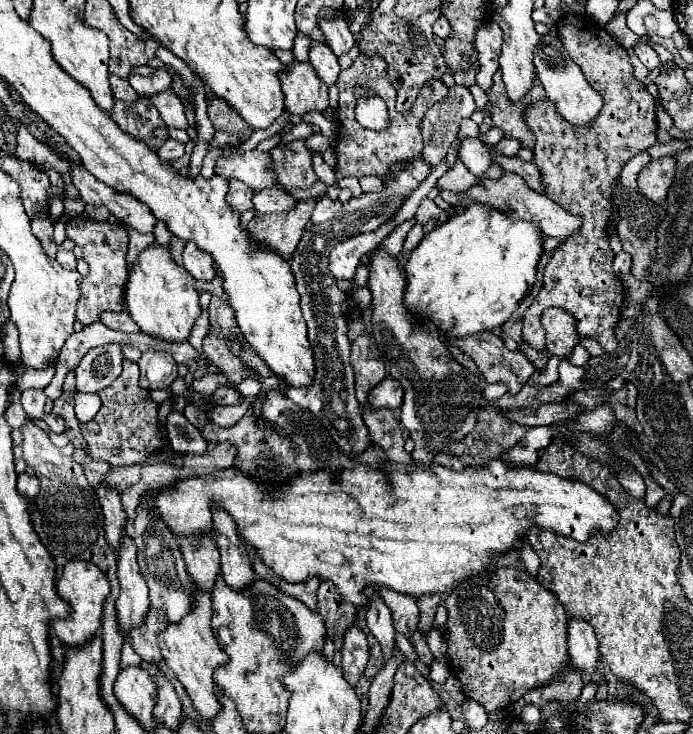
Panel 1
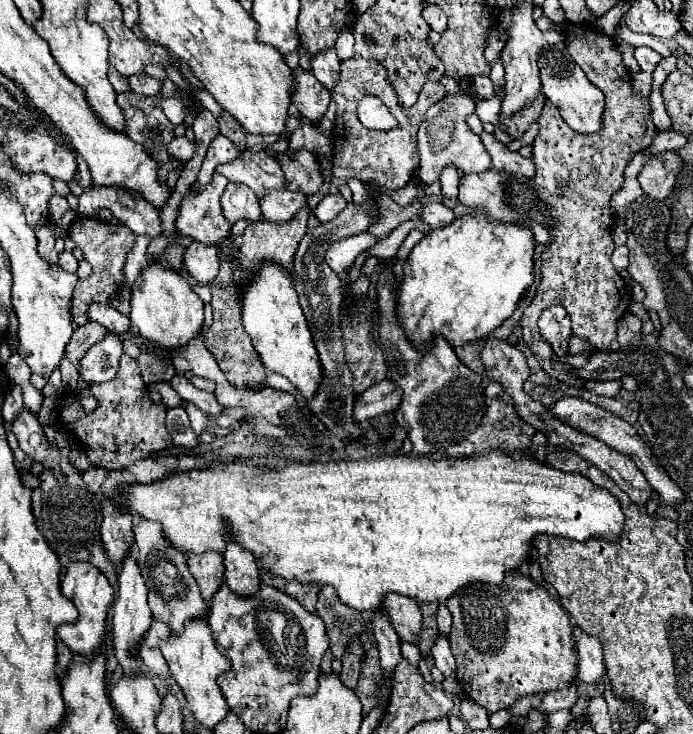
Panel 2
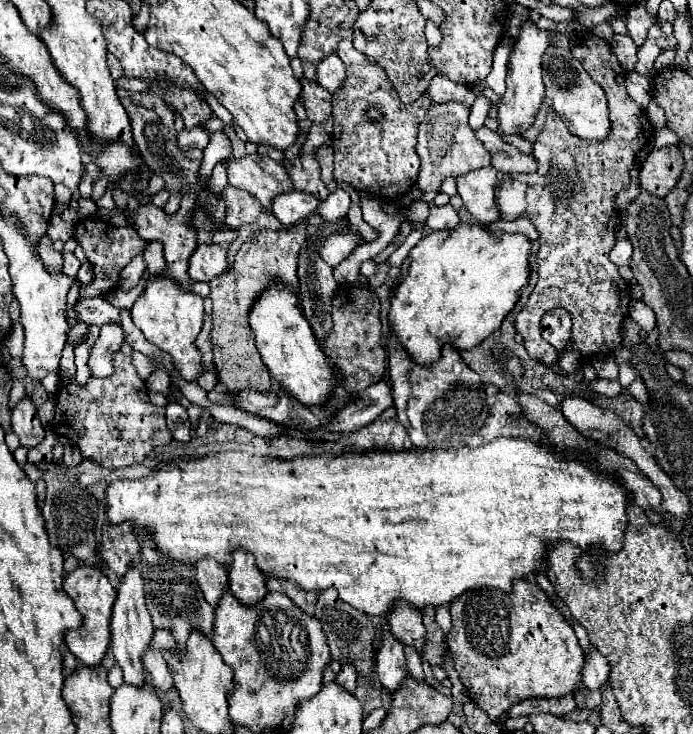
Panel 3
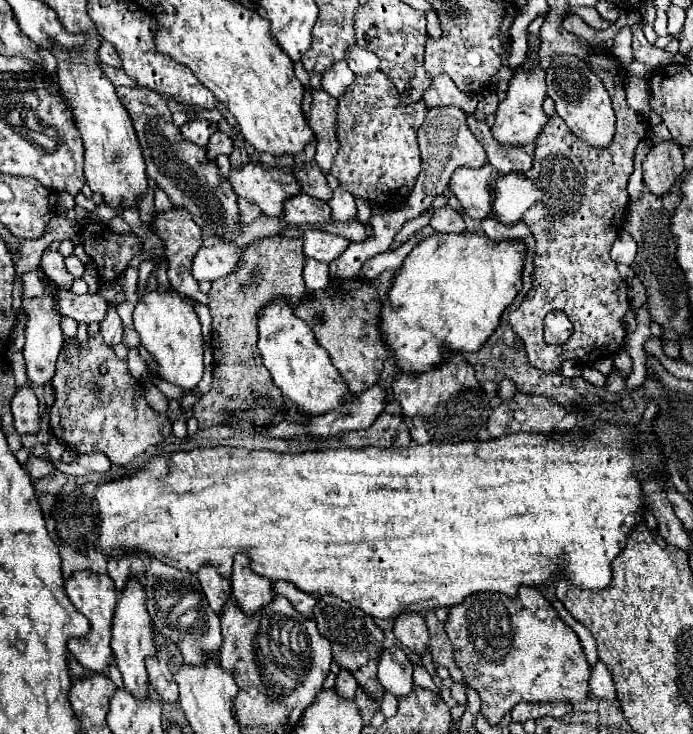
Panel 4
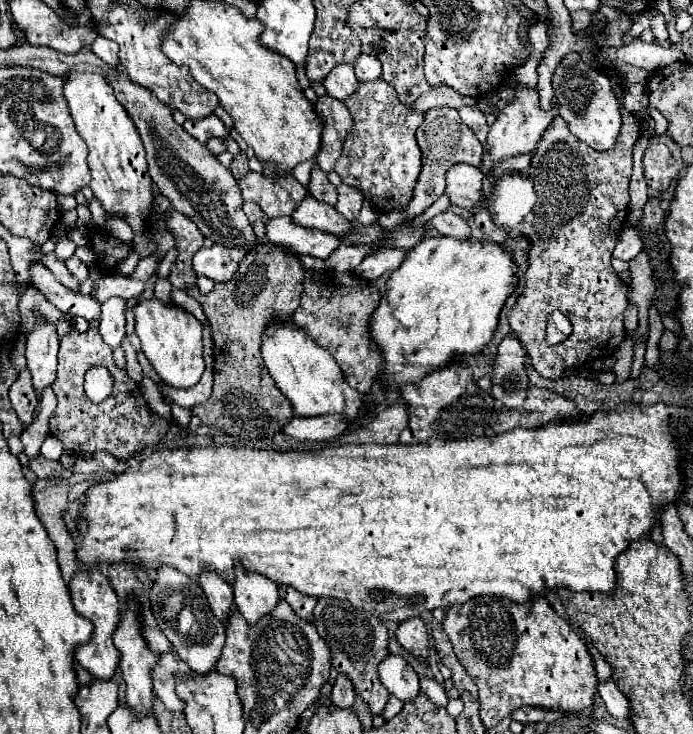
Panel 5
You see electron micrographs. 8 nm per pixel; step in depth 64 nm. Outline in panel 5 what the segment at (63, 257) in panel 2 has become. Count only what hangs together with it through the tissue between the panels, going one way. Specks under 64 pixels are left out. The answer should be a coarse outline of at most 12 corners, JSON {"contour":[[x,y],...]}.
{"contour":[[76,256],[66,260],[66,268],[78,280],[88,278],[88,268]]}

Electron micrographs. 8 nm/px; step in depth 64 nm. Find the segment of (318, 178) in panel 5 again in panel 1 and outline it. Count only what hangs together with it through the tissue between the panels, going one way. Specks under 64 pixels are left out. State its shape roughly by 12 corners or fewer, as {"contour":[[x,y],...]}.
{"contour":[[304,140],[270,152],[276,180],[286,188],[308,188],[318,178]]}

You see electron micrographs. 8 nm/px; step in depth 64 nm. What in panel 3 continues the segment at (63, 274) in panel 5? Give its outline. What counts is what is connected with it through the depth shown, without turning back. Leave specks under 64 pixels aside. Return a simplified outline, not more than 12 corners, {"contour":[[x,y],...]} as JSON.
{"contour":[[46,234],[38,242],[38,254],[48,272],[62,270],[62,254],[54,250]]}

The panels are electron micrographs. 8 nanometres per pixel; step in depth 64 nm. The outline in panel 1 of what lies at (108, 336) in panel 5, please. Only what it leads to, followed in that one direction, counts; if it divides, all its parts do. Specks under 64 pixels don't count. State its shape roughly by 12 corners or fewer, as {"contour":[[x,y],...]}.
{"contour":[[118,344],[90,350],[74,368],[76,392],[98,394],[122,372]]}

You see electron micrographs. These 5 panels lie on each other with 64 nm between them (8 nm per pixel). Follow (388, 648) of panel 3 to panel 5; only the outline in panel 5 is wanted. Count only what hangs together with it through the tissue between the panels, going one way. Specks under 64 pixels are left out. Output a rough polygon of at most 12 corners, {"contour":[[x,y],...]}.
{"contour":[[388,654],[378,676],[402,702],[420,692],[418,674],[402,656]]}

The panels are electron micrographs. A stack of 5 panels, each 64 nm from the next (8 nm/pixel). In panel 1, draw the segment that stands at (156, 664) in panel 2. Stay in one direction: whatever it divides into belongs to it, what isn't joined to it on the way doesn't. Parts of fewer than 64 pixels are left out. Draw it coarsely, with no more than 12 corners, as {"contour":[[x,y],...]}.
{"contour":[[140,626],[132,628],[134,650],[142,660],[158,664],[162,660],[158,644],[140,636]]}

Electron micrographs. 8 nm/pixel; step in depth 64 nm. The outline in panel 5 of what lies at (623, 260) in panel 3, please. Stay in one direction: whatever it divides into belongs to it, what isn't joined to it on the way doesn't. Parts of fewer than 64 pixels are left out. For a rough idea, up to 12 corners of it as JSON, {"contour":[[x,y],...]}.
{"contour":[[632,228],[618,236],[614,258],[630,262],[642,250]]}

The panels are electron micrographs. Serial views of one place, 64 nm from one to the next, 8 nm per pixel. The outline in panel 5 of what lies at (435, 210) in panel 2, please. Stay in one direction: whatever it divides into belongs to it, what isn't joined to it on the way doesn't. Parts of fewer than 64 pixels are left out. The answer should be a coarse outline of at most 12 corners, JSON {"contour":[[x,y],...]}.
{"contour":[[452,210],[436,214],[430,224],[452,238],[470,238],[470,228]]}

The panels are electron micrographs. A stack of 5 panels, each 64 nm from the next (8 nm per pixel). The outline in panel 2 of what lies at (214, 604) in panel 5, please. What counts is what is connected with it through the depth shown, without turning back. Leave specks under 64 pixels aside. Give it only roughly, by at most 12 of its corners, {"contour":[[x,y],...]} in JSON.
{"contour":[[218,552],[188,554],[190,574],[206,602],[224,582]]}

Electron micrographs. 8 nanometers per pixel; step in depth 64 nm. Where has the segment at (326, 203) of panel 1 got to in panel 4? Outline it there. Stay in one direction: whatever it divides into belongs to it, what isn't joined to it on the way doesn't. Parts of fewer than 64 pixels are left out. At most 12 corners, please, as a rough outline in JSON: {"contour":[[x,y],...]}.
{"contour":[[336,188],[328,200],[332,220],[350,222],[356,216],[354,196]]}

